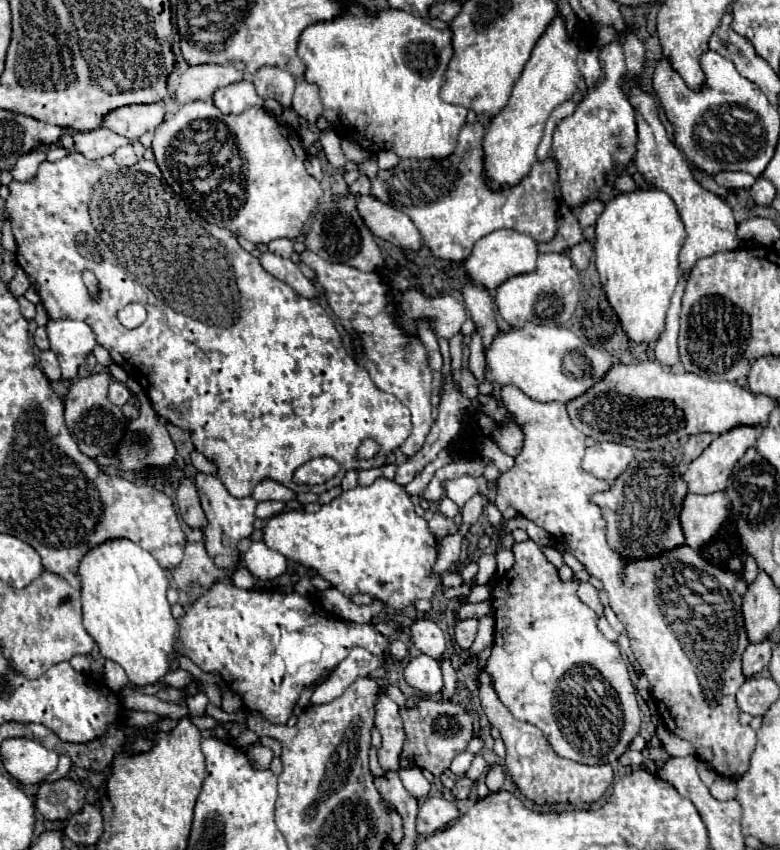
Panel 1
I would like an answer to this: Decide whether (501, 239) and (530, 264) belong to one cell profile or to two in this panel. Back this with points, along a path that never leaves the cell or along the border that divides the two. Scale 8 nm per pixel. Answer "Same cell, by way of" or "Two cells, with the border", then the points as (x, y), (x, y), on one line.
Same cell, by way of (506, 251)

